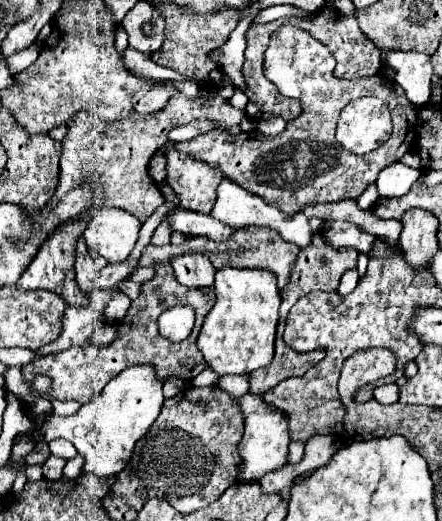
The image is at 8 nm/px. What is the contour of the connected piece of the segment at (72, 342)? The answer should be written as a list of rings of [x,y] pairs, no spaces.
[[[118,286],[114,288],[106,288],[106,290],[94,290],[88,298],[90,304],[82,306],[82,308],[66,308],[62,314],[62,334],[58,340],[54,340],[52,344],[34,350],[36,358],[48,356],[48,354],[58,354],[70,346],[88,346],[92,340],[94,330],[100,326],[102,320],[106,320],[104,316],[104,308],[106,302],[120,292]]]

